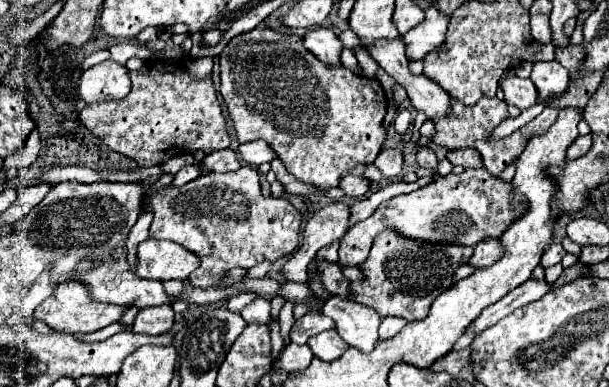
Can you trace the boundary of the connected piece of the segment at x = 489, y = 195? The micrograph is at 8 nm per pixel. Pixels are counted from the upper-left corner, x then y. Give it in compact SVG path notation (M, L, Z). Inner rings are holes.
M467 168L463 174L437 176L425 188L383 202L367 220L355 224L341 240L339 264L359 266L371 250L373 238L385 228L417 240L475 246L485 238L501 238L507 222L511 222L519 210L523 210L523 206L519 206L519 198L511 194L511 182L491 176L485 168Z

